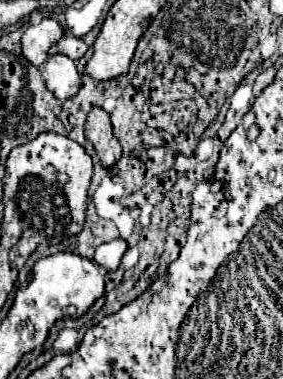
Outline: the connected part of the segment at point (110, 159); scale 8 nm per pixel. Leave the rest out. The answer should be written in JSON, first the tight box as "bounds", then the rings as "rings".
{"bounds":[84,107,122,169],"rings":[[[94,107],[88,117],[86,117],[86,125],[84,125],[84,135],[86,139],[94,145],[96,149],[96,155],[100,159],[100,163],[110,169],[118,159],[120,159],[120,153],[122,153],[122,147],[120,143],[114,139],[112,135],[112,125],[110,125],[110,115],[100,109],[100,107]]]}

